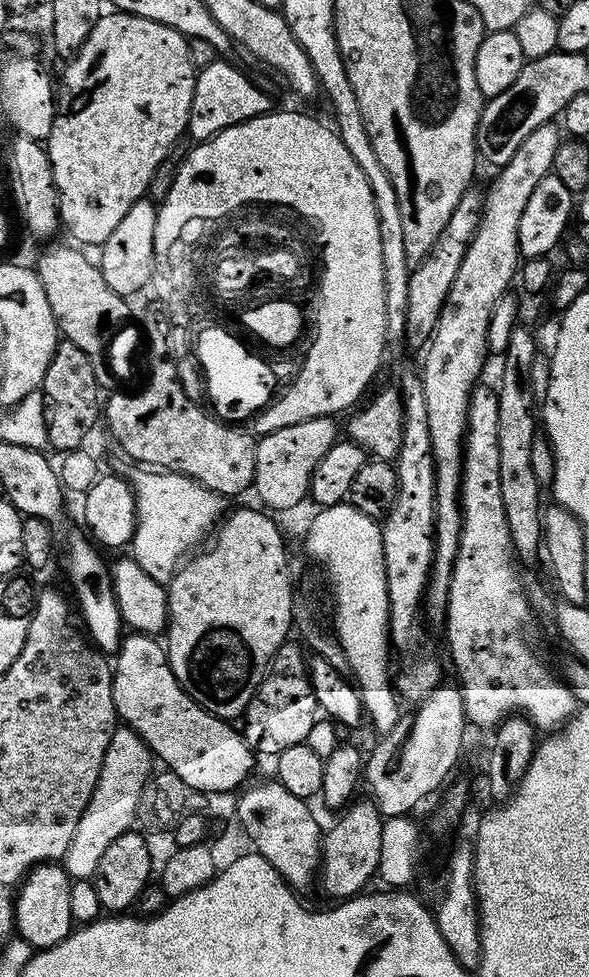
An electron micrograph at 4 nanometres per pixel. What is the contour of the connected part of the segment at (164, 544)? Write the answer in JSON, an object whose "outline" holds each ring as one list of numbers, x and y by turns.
{"outline":[[136,468,128,480,136,502,136,528,131,557,155,581,166,584,175,575,184,552,194,547,221,519,223,499,179,472]]}

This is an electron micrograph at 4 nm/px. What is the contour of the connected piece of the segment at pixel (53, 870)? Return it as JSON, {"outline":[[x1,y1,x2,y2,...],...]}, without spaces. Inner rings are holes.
{"outline":[[59,863,37,864,19,885,15,893,16,927,19,939,32,945,33,949,49,948,62,942,73,931,72,924,73,881]]}

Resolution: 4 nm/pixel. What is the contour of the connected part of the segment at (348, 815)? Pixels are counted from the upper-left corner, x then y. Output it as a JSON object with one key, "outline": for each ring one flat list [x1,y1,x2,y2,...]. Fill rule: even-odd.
{"outline":[[355,799,340,815,340,820,327,832,321,843,321,886,335,899,349,899,377,875,382,852,384,816,373,799]]}

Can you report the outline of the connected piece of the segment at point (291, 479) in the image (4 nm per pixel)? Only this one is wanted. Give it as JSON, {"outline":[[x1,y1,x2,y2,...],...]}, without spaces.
{"outline":[[319,416,318,418,310,418,306,422,294,422,294,426,282,426,282,430,274,430,257,439,252,483,254,493,256,492,257,498,261,500,259,503,265,509,279,514,289,509,290,506,297,505,304,496,308,495,308,483,314,474,314,466,318,466,318,462,322,462,322,454,326,454,326,450,330,450,330,446,335,444,338,439,336,422,333,417]]}

